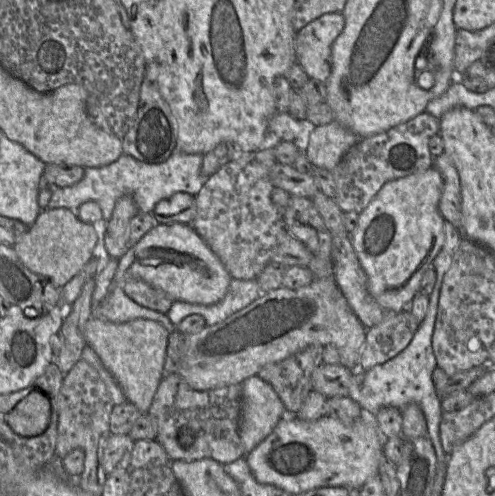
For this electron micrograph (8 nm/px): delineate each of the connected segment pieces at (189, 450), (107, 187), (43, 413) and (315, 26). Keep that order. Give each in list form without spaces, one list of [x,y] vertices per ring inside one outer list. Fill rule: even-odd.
[[[177,330],[170,333],[162,380],[147,412],[157,421],[156,440],[171,461],[210,458],[222,465],[230,464],[246,456],[239,434],[242,383],[206,391],[192,389],[179,374],[185,338]]]
[[[175,149],[170,157],[162,163],[145,163],[132,156],[122,154],[113,163],[103,167],[84,167],[84,176],[76,184],[57,188],[48,203],[48,209],[68,208],[76,216],[81,204],[95,201],[101,208],[103,220],[108,222],[116,201],[130,195],[139,213],[153,213],[155,205],[162,199],[169,198],[177,192],[186,192],[195,196],[202,188],[208,177],[201,173],[203,154],[188,154]]]
[[[31,392],[6,414],[5,419],[19,436],[39,436],[46,431],[50,423],[50,400],[41,393]]]
[[[341,12],[326,13],[305,25],[295,38],[296,59],[309,78],[325,83],[331,73],[331,47],[345,25]]]

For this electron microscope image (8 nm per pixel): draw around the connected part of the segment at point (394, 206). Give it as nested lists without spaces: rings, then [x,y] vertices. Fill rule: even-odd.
[[[430,167],[403,178],[386,182],[359,214],[351,242],[359,263],[367,277],[367,288],[371,297],[388,313],[407,310],[419,290],[424,272],[440,251],[444,240],[444,218],[439,211],[439,201],[444,180],[438,169]]]

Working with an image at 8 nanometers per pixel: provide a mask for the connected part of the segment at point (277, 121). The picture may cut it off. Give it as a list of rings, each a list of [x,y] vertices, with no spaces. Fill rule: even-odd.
[[[276,112],[268,122],[270,136],[295,144],[301,152],[305,152],[308,145],[309,134],[315,126],[307,120],[298,120],[289,113]]]

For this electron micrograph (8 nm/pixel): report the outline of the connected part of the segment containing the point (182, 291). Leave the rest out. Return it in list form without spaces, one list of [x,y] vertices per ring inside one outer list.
[[[156,224],[140,241],[130,247],[119,259],[113,285],[123,288],[128,279],[142,280],[151,286],[166,292],[174,301],[190,304],[212,305],[220,302],[228,292],[232,277],[207,243],[189,224]]]

